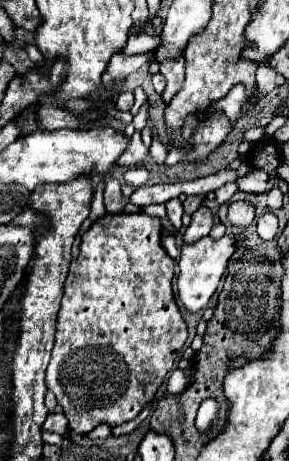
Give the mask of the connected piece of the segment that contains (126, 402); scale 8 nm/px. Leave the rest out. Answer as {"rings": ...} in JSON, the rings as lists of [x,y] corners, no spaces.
{"rings":[[[116,213],[116,215],[104,215],[102,219],[98,219],[84,235],[82,235],[82,243],[80,243],[80,257],[70,265],[70,273],[66,277],[66,285],[64,285],[64,297],[62,297],[62,307],[58,311],[58,327],[56,327],[56,343],[52,349],[52,359],[50,365],[46,369],[46,385],[48,389],[56,395],[58,403],[64,409],[64,415],[68,417],[68,427],[74,433],[82,433],[86,435],[88,431],[92,431],[94,427],[108,423],[110,427],[122,425],[130,419],[134,419],[146,405],[150,405],[150,401],[154,399],[158,387],[162,385],[166,373],[172,369],[176,355],[182,351],[188,331],[186,331],[186,323],[178,311],[178,305],[174,301],[172,295],[172,277],[174,277],[174,259],[164,251],[162,243],[162,221],[160,217],[150,217],[146,213]]]}

